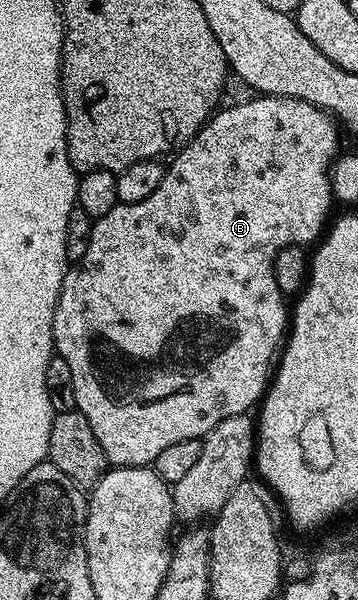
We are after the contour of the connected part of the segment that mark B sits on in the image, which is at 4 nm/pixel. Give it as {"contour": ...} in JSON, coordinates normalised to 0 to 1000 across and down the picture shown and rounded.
{"contour":[[[729,157],[707,163],[712,167],[687,167],[645,180],[612,178],[564,213],[506,242],[508,255],[469,273],[447,310],[436,310],[402,337],[327,340],[302,350],[302,357],[271,362],[257,372],[235,430],[184,448],[168,497],[151,512],[151,585],[190,603],[190,617],[201,617],[209,682],[246,697],[246,710],[257,710],[257,723],[268,723],[268,737],[279,737],[279,750],[291,750],[299,768],[332,780],[427,775],[436,757],[450,757],[469,743],[517,733],[564,733],[615,703],[626,703],[626,697],[690,690],[709,672],[712,678],[735,665],[760,633],[760,608],[804,553],[804,500],[782,477],[771,477],[765,432],[782,417],[818,407],[874,408],[902,392],[925,365],[922,340],[930,342],[936,332],[922,313],[922,283],[950,258],[947,208],[936,195],[838,163]]]}

